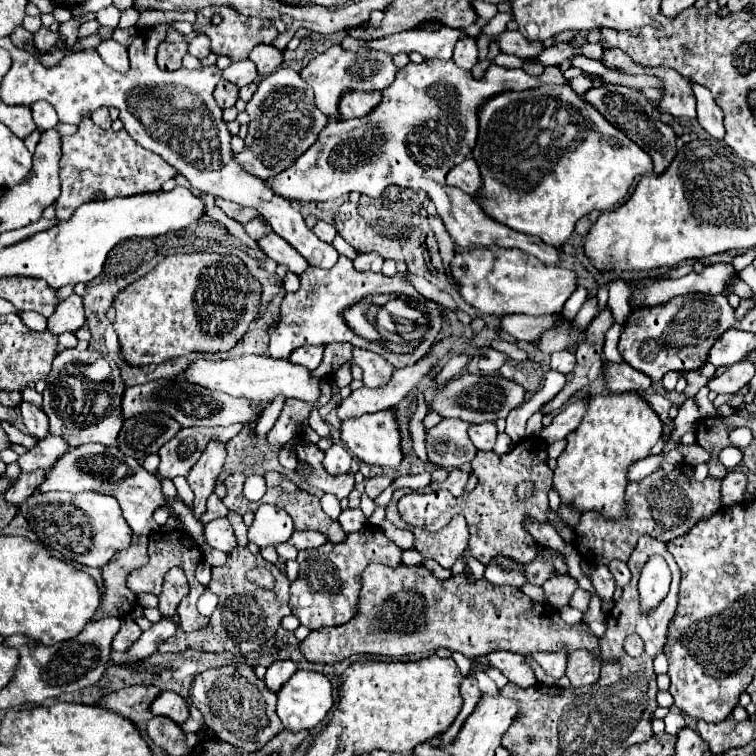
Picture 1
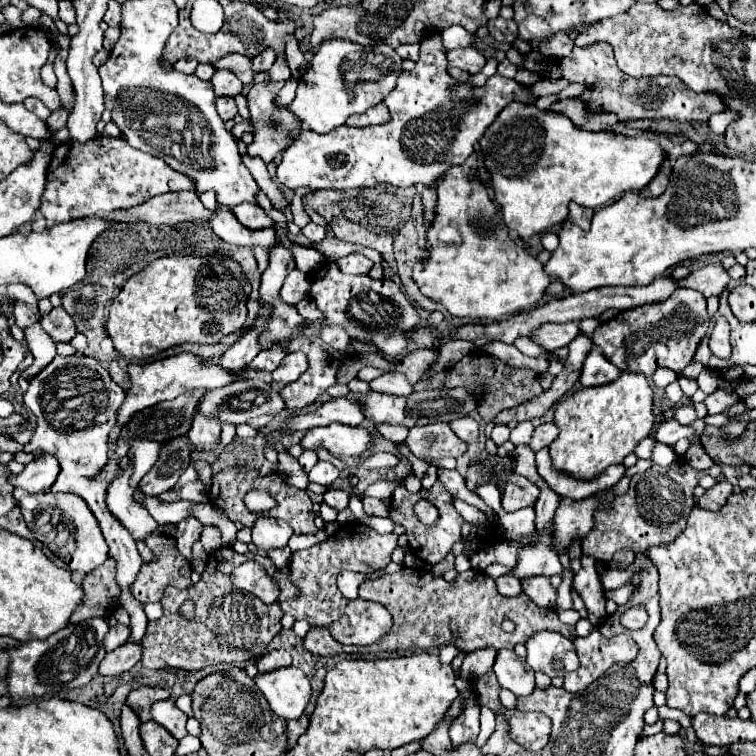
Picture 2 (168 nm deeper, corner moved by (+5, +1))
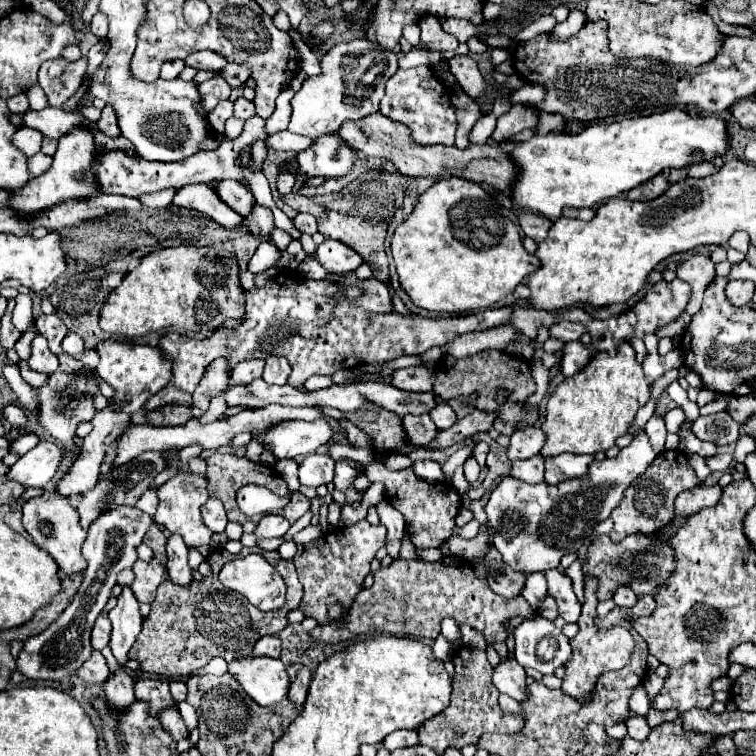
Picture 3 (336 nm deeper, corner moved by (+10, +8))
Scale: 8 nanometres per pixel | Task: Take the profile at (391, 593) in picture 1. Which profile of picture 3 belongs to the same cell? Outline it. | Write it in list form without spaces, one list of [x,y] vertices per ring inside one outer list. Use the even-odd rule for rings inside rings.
[[[443,556],[437,562],[423,560],[395,560],[387,568],[379,568],[375,574],[375,584],[357,594],[357,600],[351,604],[345,620],[341,624],[319,624],[311,636],[317,642],[335,644],[341,640],[351,640],[355,636],[369,634],[389,634],[389,636],[415,636],[415,638],[437,638],[443,618],[453,618],[461,624],[477,628],[487,644],[505,642],[503,620],[513,616],[533,618],[535,610],[529,608],[523,596],[505,600],[497,596],[485,580],[479,580],[459,556]]]

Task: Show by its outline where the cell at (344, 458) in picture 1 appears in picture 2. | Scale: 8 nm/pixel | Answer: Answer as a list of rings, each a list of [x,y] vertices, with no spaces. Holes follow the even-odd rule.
[[[318,461],[312,471],[308,473],[308,479],[314,481],[314,483],[320,483],[324,487],[328,487],[334,479],[338,479],[340,475],[340,469],[336,465],[332,465],[330,461]]]

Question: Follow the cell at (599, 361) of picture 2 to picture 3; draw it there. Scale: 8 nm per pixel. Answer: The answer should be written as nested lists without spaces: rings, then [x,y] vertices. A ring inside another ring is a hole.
[[[577,340],[577,342],[567,342],[561,350],[561,374],[565,378],[573,376],[573,372],[579,372],[581,368],[585,368],[585,364],[591,358],[591,352]]]

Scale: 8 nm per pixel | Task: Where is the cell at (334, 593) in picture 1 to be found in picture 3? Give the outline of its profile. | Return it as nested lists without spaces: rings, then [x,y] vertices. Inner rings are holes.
[[[361,520],[353,526],[323,534],[311,546],[299,546],[293,564],[297,568],[299,582],[305,588],[301,608],[307,612],[307,616],[313,616],[319,624],[327,624],[327,608],[331,604],[339,602],[345,610],[349,610],[357,592],[363,588],[365,576],[371,572],[371,560],[375,558],[377,550],[385,546],[385,532],[387,530],[383,524],[371,526],[367,520]]]

